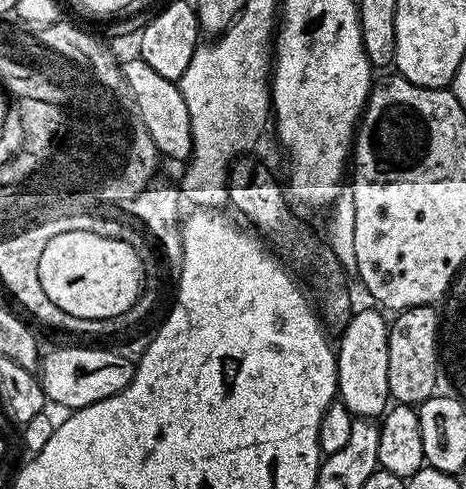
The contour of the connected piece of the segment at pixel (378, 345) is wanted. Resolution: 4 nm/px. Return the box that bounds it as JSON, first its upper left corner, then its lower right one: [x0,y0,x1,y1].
[336,310,392,421]

